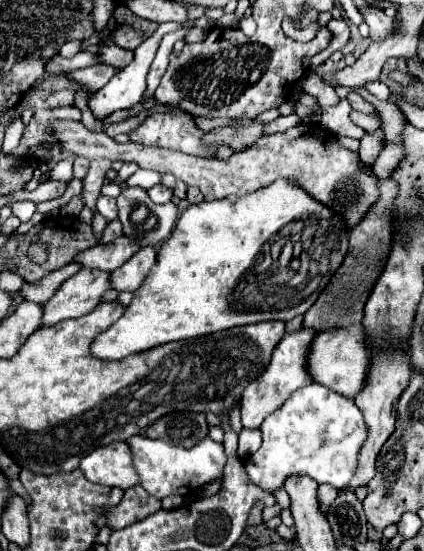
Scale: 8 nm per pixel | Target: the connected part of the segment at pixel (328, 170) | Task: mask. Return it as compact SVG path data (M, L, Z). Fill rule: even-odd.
M54 120L52 136L62 144L62 148L88 160L106 158L112 162L136 162L140 168L154 170L158 174L174 174L186 186L200 188L204 200L220 200L232 194L252 194L278 178L288 178L304 188L304 192L308 192L320 204L338 212L344 218L346 230L352 230L378 200L378 178L372 172L360 172L362 160L358 152L342 148L336 142L336 136L318 124L298 124L282 134L262 136L254 146L232 154L228 160L202 158L166 148L150 148L136 142L118 144L106 132L92 132L76 120Z

